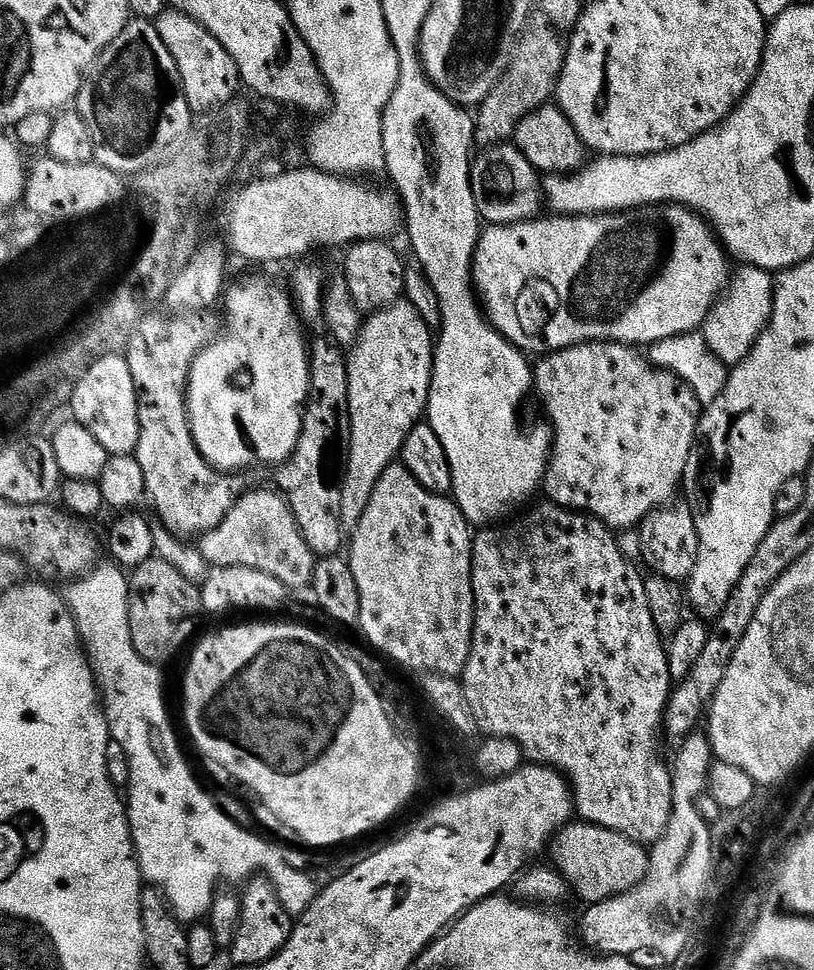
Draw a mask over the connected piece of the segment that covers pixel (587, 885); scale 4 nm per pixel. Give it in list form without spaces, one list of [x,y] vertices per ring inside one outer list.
[[[565,823],[551,841],[551,863],[571,891],[573,888],[584,902],[595,902],[631,893],[636,885],[642,883],[648,873],[650,853],[645,845],[635,844],[622,833],[597,824],[572,823]]]

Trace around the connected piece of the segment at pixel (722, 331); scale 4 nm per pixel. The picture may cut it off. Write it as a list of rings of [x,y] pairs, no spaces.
[[[740,266],[731,273],[726,287],[721,291],[702,325],[702,335],[708,349],[722,362],[737,361],[749,351],[772,316],[774,280],[765,269]]]

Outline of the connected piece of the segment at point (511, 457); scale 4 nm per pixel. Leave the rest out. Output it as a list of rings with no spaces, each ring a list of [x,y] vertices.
[[[398,82],[395,84],[395,86],[392,88],[392,92],[389,94],[388,100],[385,102],[384,106],[384,116],[380,119],[380,137],[382,138],[382,146],[384,147],[384,163],[383,167],[385,169],[388,168],[388,176],[390,179],[392,179],[391,187],[394,189],[397,196],[400,197],[400,202],[402,205],[402,224],[403,227],[406,229],[408,227],[408,244],[410,247],[412,247],[412,252],[414,255],[416,255],[416,260],[418,263],[420,263],[420,268],[422,271],[424,271],[424,276],[426,279],[428,279],[428,284],[430,287],[432,287],[432,292],[434,295],[436,295],[436,304],[438,307],[440,307],[440,332],[438,328],[438,335],[435,337],[434,340],[434,355],[431,360],[431,367],[432,367],[432,376],[431,376],[431,383],[428,385],[428,399],[426,401],[426,422],[427,424],[432,427],[434,430],[434,434],[438,434],[438,442],[442,442],[442,450],[446,452],[446,462],[449,466],[449,472],[452,475],[452,490],[450,493],[451,499],[454,501],[457,508],[459,508],[460,513],[464,515],[465,521],[469,525],[475,526],[475,524],[480,524],[476,526],[488,526],[491,525],[493,522],[500,522],[505,519],[503,518],[504,515],[507,514],[508,511],[511,510],[512,507],[515,506],[516,503],[519,502],[519,500],[524,500],[527,498],[528,495],[531,494],[532,491],[539,489],[542,484],[542,477],[544,474],[544,469],[550,459],[550,453],[552,451],[552,441],[554,439],[554,433],[549,427],[547,423],[540,424],[537,426],[537,428],[532,428],[527,432],[526,429],[523,428],[522,425],[520,425],[520,407],[524,404],[524,399],[527,398],[528,392],[529,396],[530,393],[533,391],[534,388],[534,372],[533,369],[530,367],[528,368],[528,360],[529,357],[525,355],[525,353],[521,352],[519,348],[515,348],[515,346],[510,343],[509,340],[506,339],[503,334],[500,332],[497,332],[495,328],[492,327],[491,324],[488,322],[487,315],[482,311],[482,305],[474,291],[474,285],[472,283],[472,256],[476,253],[476,242],[477,239],[482,231],[482,221],[480,218],[479,212],[476,211],[476,199],[474,198],[474,194],[472,193],[472,178],[470,175],[470,155],[468,156],[468,140],[470,144],[470,120],[468,117],[468,120],[466,117],[464,117],[464,112],[459,103],[456,103],[453,100],[453,97],[444,95],[443,92],[440,91],[439,88],[436,87],[435,84],[431,82],[423,82],[424,84],[404,84],[405,82]]]

